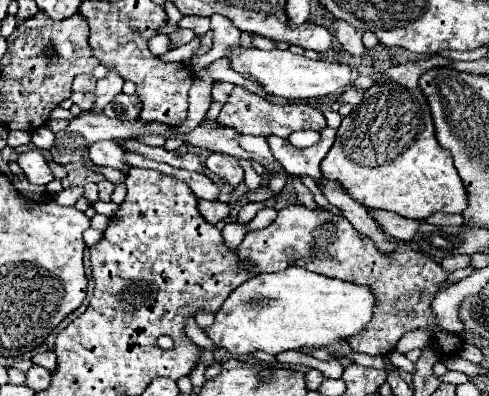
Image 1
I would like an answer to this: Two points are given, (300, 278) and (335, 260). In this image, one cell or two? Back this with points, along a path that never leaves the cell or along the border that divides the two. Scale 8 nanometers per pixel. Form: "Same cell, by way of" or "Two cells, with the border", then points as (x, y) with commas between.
Two cells, with the border (261, 274), (280, 272), (289, 266), (295, 265), (323, 276), (346, 280), (358, 285), (367, 285)

